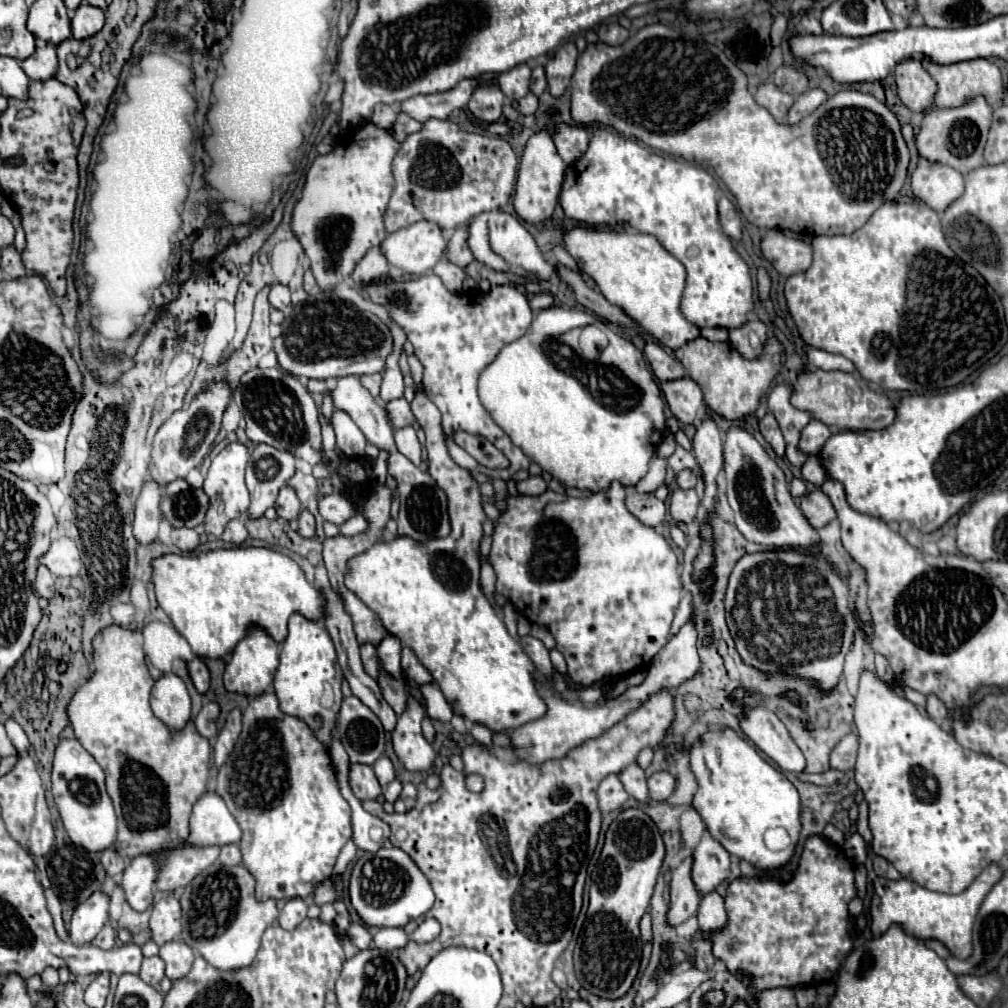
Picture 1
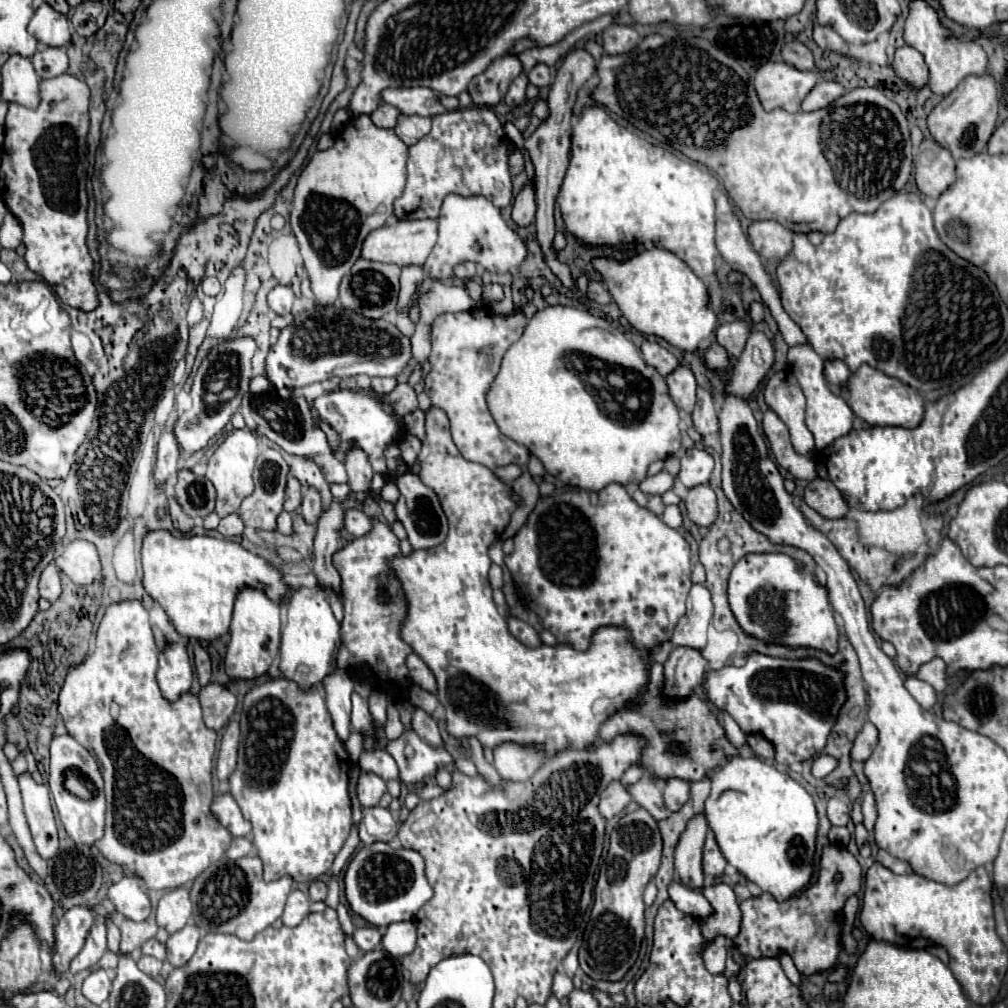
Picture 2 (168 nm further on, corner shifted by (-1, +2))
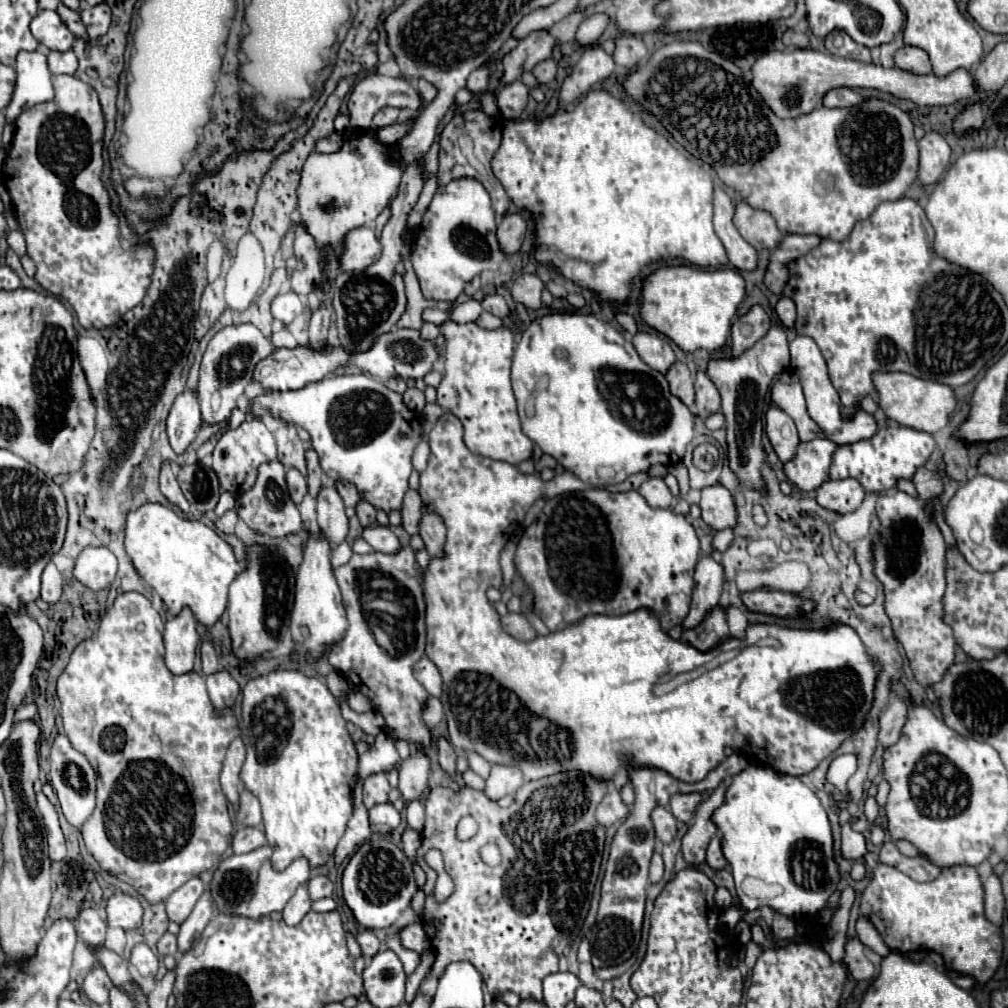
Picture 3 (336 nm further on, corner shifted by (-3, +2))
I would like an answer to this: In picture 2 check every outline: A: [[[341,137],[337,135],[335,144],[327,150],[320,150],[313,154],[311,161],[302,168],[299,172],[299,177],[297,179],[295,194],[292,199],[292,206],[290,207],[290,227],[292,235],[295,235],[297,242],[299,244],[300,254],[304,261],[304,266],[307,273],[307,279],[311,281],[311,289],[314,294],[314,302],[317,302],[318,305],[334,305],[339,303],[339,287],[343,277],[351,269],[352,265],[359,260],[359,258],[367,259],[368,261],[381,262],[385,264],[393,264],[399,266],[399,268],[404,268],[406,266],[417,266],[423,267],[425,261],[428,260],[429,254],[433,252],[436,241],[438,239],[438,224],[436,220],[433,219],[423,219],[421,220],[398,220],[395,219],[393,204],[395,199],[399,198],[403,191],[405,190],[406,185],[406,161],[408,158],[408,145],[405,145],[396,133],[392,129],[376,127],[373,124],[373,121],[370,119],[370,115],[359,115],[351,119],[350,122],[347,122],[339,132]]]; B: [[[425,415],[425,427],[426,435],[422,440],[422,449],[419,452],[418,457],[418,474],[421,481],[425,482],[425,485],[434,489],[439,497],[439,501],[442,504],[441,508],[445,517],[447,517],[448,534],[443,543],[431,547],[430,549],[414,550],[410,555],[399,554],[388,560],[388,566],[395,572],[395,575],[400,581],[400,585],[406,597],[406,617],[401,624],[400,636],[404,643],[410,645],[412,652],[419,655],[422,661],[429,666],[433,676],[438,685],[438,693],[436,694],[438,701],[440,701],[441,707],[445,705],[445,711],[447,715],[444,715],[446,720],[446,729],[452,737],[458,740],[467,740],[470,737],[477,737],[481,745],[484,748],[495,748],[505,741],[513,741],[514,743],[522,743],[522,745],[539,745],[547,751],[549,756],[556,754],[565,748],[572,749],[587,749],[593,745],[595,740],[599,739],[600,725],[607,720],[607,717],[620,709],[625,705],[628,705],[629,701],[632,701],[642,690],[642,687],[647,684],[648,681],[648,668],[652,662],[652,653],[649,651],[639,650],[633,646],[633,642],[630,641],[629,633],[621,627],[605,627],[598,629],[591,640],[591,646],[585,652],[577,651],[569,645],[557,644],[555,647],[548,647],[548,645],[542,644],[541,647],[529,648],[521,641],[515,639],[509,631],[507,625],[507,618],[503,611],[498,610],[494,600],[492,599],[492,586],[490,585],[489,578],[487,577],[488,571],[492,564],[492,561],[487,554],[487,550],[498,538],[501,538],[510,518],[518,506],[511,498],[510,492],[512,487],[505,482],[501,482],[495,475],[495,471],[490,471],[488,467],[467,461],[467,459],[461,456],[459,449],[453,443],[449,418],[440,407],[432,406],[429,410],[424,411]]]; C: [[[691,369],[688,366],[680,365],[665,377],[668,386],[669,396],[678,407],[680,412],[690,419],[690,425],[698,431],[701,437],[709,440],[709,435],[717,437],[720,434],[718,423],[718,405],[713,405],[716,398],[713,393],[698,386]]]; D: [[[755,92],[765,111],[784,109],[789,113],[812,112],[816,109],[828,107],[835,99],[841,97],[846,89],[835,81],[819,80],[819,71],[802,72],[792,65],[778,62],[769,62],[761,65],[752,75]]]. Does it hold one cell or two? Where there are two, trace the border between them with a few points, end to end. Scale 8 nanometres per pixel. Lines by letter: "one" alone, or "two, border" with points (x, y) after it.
A: two, border (394, 219), (383, 226), (375, 228), (364, 239), (360, 250), (361, 257)
B: one
C: two, border (698, 386), (695, 392), (695, 406), (690, 415)
D: two, border (819, 80), (800, 102), (800, 111)

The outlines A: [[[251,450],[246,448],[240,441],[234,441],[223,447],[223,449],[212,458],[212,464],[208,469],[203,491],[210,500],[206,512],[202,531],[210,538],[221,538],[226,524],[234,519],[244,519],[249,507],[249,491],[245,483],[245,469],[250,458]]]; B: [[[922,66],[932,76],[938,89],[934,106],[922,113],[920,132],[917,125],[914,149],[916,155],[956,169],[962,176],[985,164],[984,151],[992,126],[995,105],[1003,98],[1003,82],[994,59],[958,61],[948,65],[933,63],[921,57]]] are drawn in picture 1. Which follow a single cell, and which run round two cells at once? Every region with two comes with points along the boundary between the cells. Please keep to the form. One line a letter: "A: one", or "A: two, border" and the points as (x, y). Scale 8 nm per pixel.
A: one
B: two, border (934, 106), (958, 106), (972, 96), (980, 94), (993, 107)

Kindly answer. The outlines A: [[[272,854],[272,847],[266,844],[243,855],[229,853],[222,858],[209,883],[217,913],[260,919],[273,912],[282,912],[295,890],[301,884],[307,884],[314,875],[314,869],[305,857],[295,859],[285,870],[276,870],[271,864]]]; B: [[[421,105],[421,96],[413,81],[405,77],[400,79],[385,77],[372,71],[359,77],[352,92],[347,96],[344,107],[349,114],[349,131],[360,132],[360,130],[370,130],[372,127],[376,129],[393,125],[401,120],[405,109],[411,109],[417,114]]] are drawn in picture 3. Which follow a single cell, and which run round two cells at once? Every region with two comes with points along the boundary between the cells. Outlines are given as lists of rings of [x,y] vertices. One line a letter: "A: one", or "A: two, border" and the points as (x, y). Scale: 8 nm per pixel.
A: one
B: two, border (402, 111), (394, 106), (383, 106), (372, 117), (371, 124), (373, 126)

